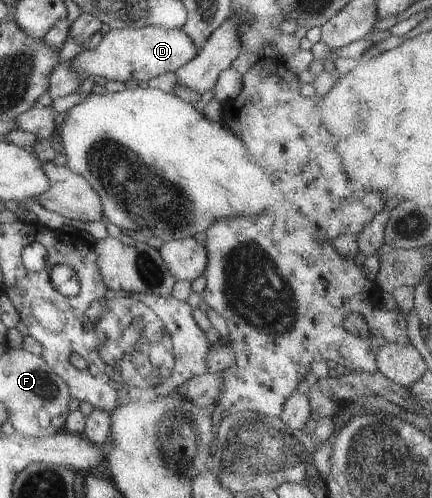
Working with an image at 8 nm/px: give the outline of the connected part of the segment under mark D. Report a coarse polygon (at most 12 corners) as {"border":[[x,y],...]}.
{"border":[[183,27],[110,30],[78,75],[148,81],[197,54]]}

